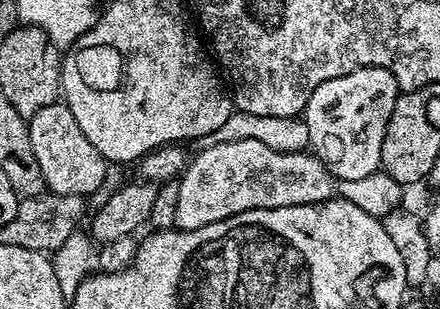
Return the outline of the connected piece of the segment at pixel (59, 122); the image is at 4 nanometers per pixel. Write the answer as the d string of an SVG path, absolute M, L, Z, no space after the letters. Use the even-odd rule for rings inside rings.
M66 103L41 107L41 111L29 118L27 126L41 175L45 175L45 183L50 192L87 199L100 187L109 162L99 154L97 147L93 147L93 143L89 143L85 131L77 127L77 119L73 119L73 111L69 111Z

